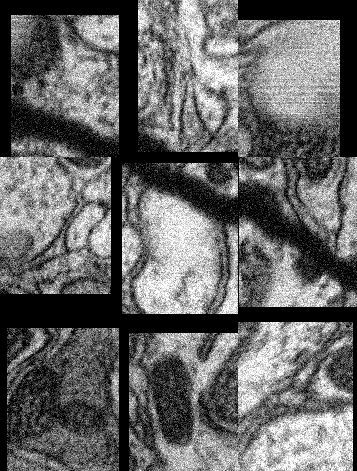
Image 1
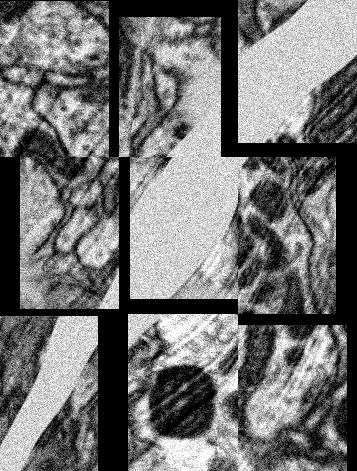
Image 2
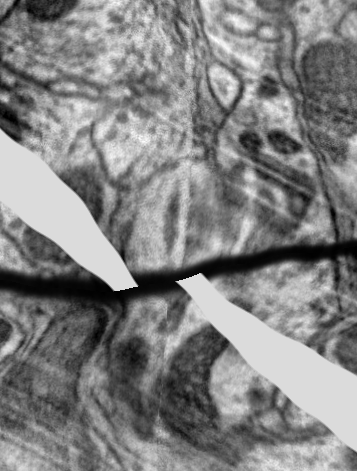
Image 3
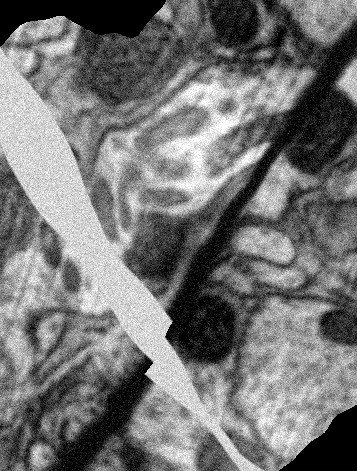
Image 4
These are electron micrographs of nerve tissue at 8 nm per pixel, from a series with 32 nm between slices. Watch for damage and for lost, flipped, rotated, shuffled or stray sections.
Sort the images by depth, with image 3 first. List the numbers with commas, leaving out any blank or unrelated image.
3, 1, 4, 2

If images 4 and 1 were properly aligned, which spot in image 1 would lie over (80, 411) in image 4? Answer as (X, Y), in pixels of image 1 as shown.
(142, 82)

